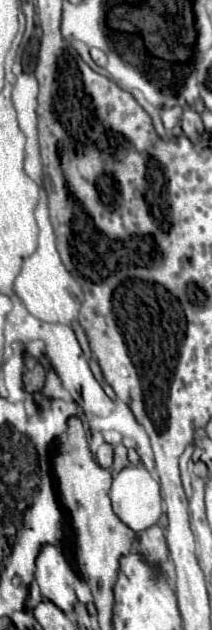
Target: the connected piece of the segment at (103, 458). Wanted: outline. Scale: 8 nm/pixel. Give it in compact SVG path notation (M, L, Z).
M102 444L102 446L96 450L96 462L98 462L102 468L106 468L106 470L112 468L112 446L110 446L110 444Z

